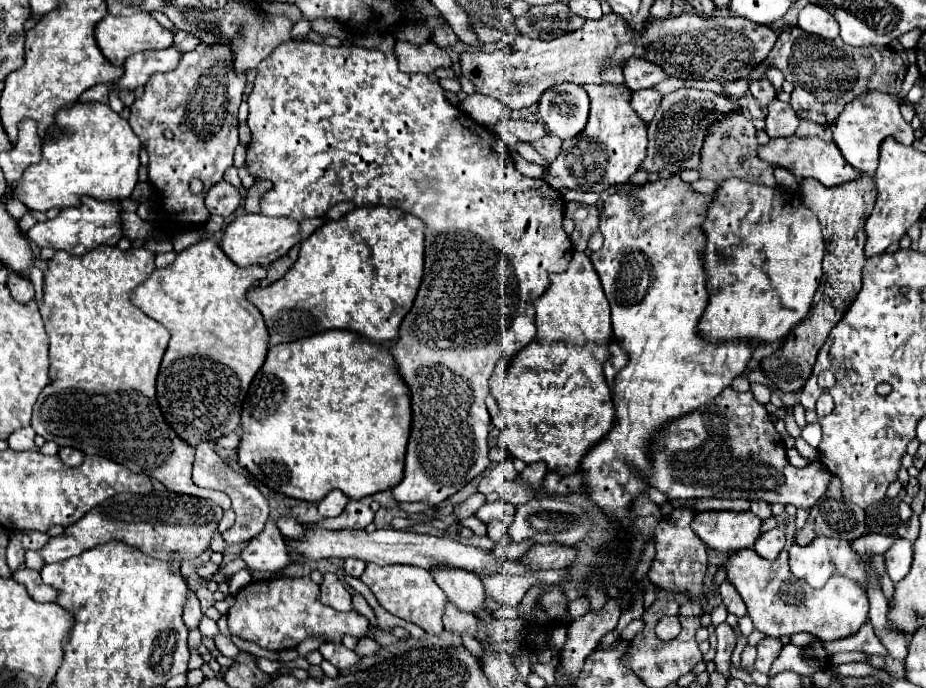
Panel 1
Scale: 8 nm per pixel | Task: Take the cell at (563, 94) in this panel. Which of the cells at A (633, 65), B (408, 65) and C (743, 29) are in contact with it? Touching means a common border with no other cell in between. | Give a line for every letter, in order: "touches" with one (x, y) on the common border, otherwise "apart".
A: apart
B: apart
C: touches (558, 84)

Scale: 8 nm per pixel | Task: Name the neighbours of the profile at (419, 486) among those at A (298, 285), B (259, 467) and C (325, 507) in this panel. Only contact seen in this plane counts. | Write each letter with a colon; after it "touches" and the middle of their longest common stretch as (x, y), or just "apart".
A: touches (423, 251)
B: touches (411, 414)
C: apart

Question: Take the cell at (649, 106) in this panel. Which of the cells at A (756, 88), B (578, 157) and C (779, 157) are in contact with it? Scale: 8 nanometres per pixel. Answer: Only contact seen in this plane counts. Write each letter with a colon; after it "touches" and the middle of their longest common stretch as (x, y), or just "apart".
A: apart
B: touches (635, 110)
C: apart

